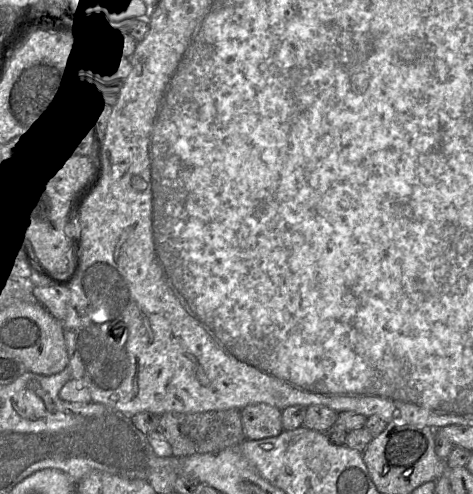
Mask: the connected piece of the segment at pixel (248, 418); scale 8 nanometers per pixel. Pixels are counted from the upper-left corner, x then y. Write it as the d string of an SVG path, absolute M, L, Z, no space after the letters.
M265 403L251 404L241 410L246 439L261 440L276 437L284 430L282 410Z

